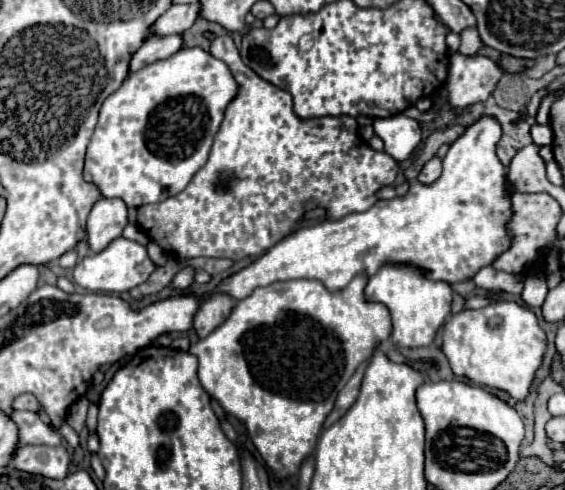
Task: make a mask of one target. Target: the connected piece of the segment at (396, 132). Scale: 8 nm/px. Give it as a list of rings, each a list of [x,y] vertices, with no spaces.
[[[404,114],[374,120],[374,132],[378,138],[382,138],[384,152],[396,162],[408,160],[422,138],[420,124]]]

